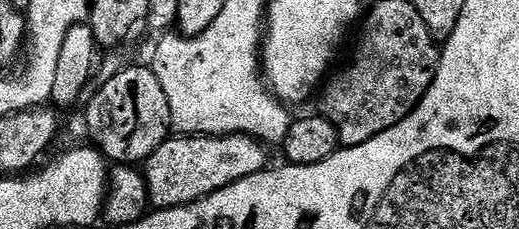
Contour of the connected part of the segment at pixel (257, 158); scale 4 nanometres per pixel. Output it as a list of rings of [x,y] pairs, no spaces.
[[[202,134],[172,135],[142,165],[141,171],[147,189],[149,190],[149,204],[152,209],[180,208],[186,204],[193,204],[197,200],[204,200],[209,194],[229,186],[233,182],[241,182],[241,178],[249,178],[253,174],[264,171],[268,167],[268,145],[254,136],[205,136]]]

